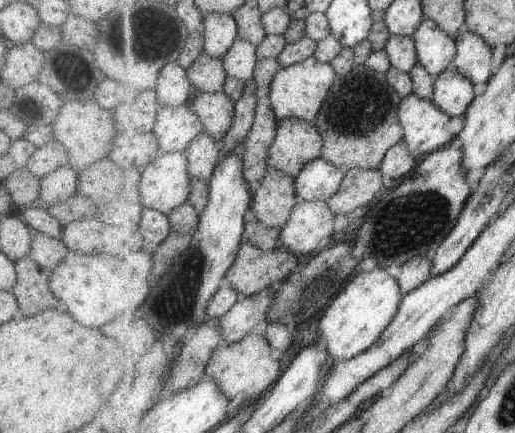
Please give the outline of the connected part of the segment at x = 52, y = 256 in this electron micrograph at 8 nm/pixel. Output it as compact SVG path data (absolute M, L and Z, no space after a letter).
M30 230L31 245L26 257L32 259L39 267L50 270L55 267L68 252L58 238Z

